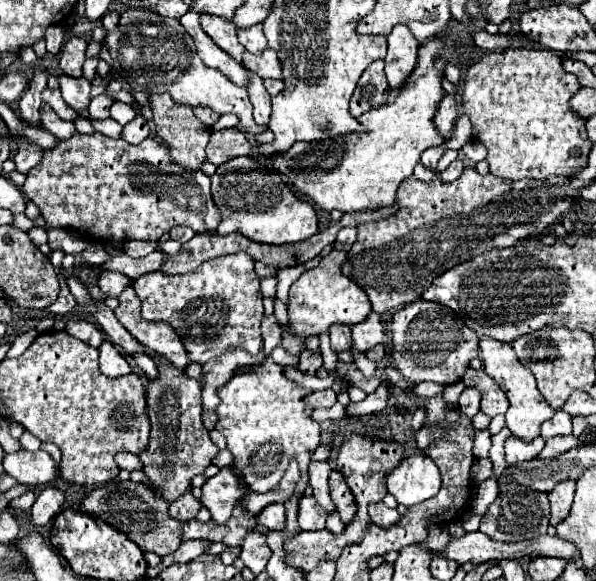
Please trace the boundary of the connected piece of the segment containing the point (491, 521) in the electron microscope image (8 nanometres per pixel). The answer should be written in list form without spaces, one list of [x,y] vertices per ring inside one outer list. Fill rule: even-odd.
[[[514,488],[502,490],[498,498],[490,504],[488,512],[482,516],[480,532],[486,536],[500,540],[500,542],[520,542],[520,540],[532,540],[540,534],[546,534],[550,518],[550,500],[546,492],[538,490],[524,490],[516,492]]]

